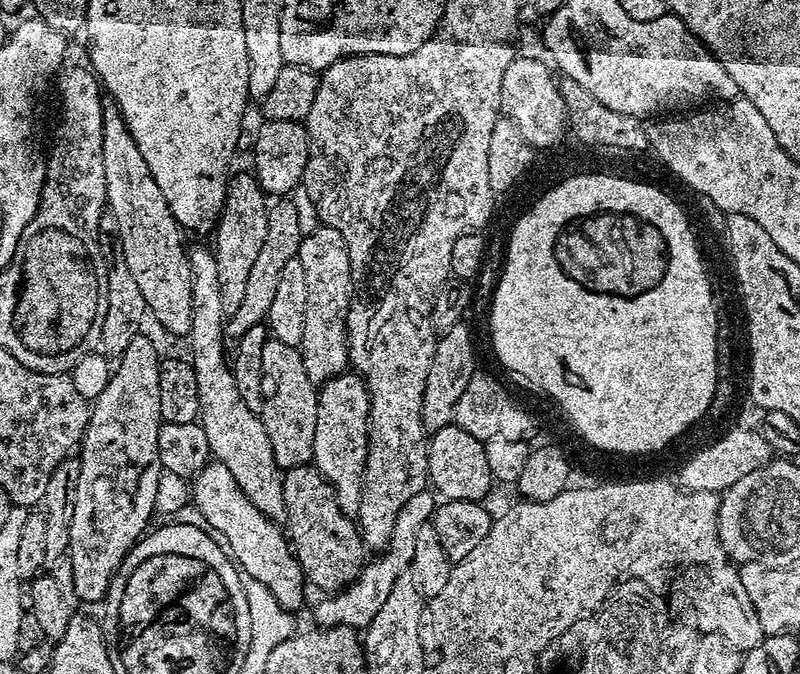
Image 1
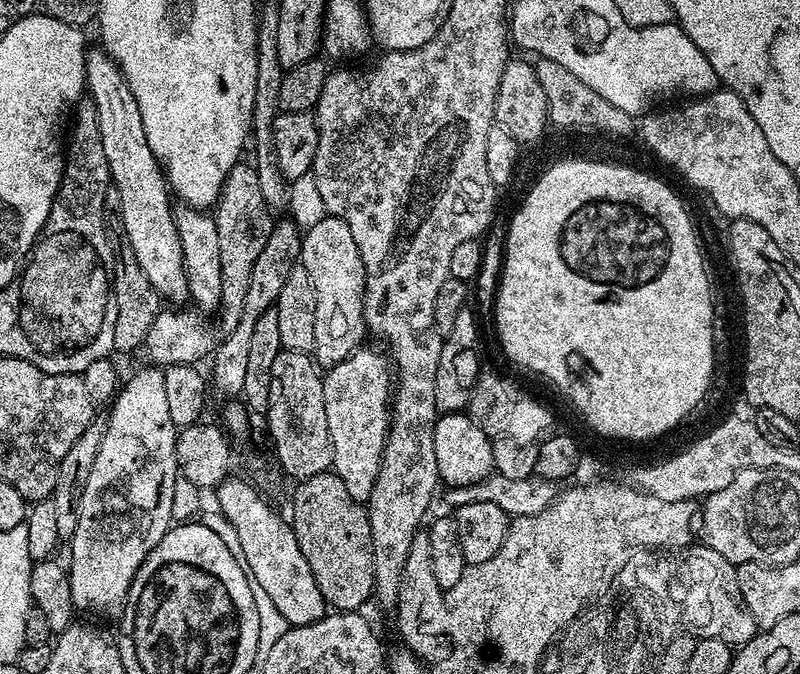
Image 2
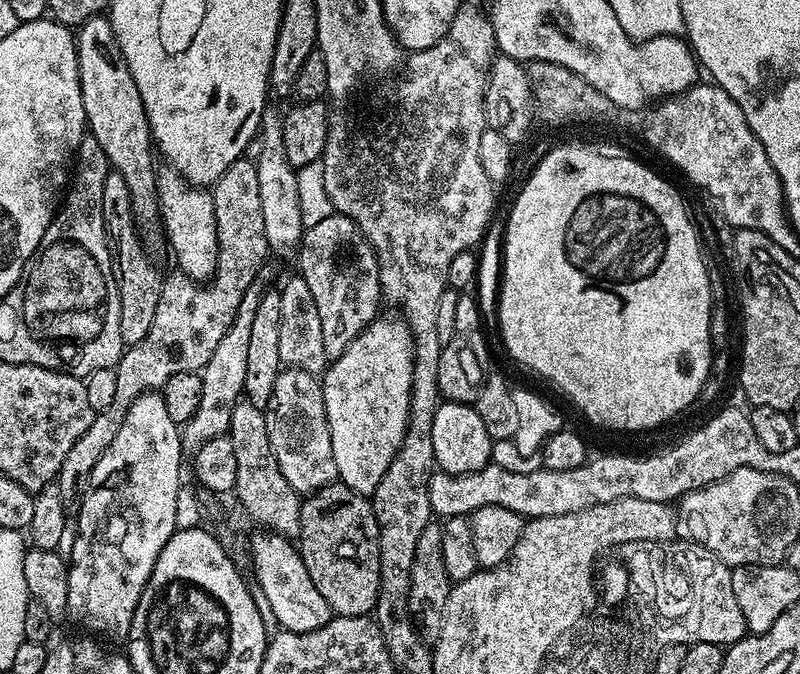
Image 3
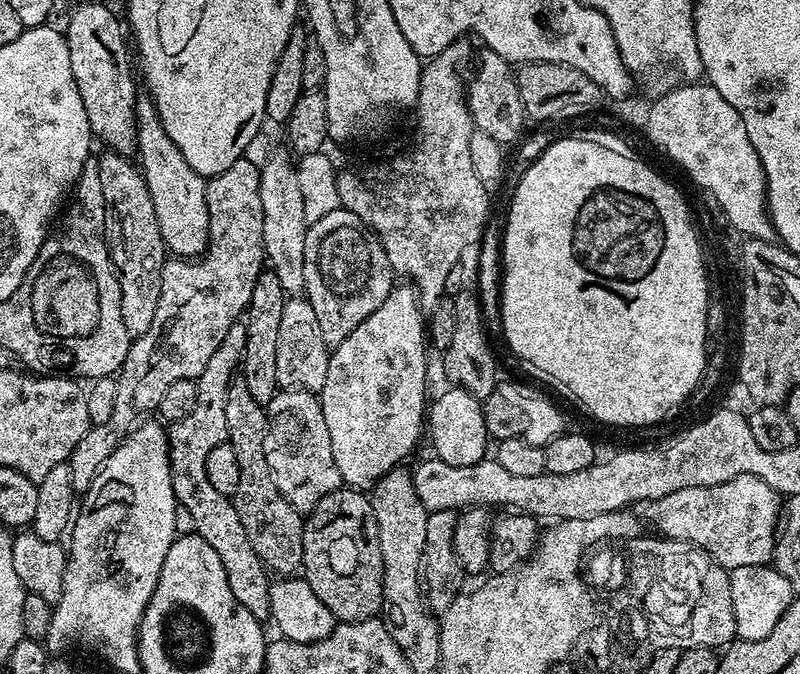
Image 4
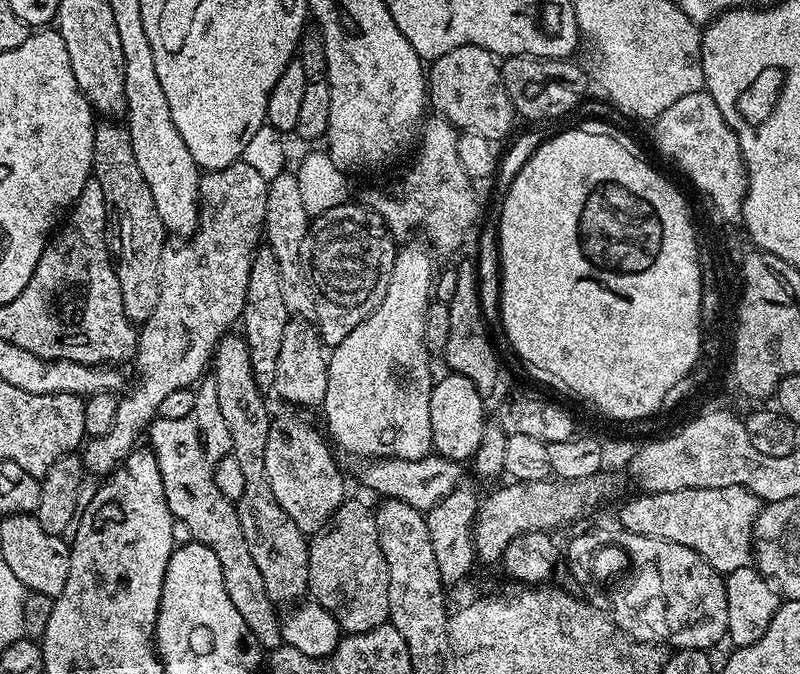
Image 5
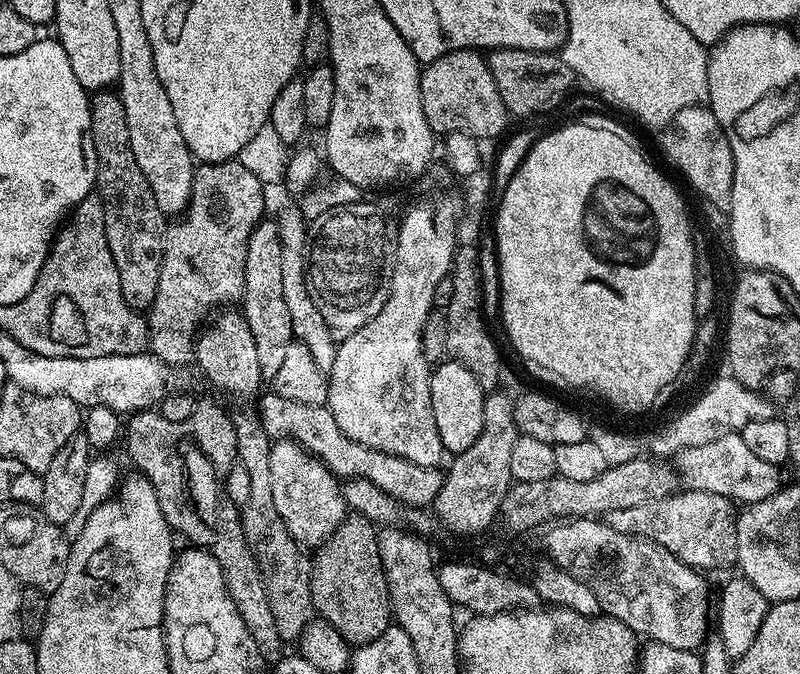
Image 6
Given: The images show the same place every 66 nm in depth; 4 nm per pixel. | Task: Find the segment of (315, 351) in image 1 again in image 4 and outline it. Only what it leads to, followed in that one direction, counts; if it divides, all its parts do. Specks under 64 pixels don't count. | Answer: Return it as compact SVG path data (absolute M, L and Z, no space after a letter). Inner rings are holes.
M341 206L332 213L326 214L324 218L309 223L305 242L305 286L303 291L306 293L310 306L314 306L319 326L322 329L322 338L326 338L328 345L335 346L342 343L352 333L354 326L358 326L358 322L370 318L370 314L374 314L374 310L378 310L378 306L382 306L382 302L386 302L393 287L394 273L386 258L386 250L376 237L376 233L367 224L364 224L362 218L358 218L358 214Z

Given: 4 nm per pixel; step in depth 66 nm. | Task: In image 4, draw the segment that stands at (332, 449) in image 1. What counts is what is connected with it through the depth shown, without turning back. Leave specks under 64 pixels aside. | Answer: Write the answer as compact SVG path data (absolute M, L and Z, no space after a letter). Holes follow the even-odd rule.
M408 282L397 283L393 287L392 293L386 298L386 302L382 302L382 306L378 306L378 310L374 310L374 314L370 314L370 318L358 322L358 326L354 326L352 333L342 343L335 345L331 349L328 358L328 369L326 370L326 386L322 386L322 390L318 395L322 406L322 414L326 418L326 430L330 430L330 446L334 450L334 466L338 466L340 479L347 487L357 490L371 490L393 468L405 463L404 459L415 450L420 435L422 437L425 435L426 400L424 404L424 391L428 388L427 351L429 352L426 347L426 316L421 309L416 289Z

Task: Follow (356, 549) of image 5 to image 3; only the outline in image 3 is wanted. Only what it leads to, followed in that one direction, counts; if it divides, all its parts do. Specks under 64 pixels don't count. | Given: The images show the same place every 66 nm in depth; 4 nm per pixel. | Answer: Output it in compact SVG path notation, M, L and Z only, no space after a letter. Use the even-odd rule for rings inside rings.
M333 482L322 486L316 492L309 492L300 501L300 534L298 537L298 547L300 549L300 557L302 562L306 562L306 570L310 570L310 578L314 582L314 586L321 592L322 598L326 598L326 602L331 606L333 613L338 616L367 616L375 609L378 602L378 594L380 593L380 531L378 530L378 522L376 515L372 509L371 499L362 494L358 494L354 490L350 490L350 486Z

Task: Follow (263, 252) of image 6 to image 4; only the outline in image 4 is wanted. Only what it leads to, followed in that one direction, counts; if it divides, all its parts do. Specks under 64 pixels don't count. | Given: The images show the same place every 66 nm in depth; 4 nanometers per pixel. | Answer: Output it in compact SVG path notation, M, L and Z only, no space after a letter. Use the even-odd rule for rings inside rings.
M270 270L261 272L258 282L254 282L254 294L250 294L245 323L246 346L238 372L250 389L251 396L265 406L278 391L278 329L285 299L286 293L282 283L278 282L277 274Z

